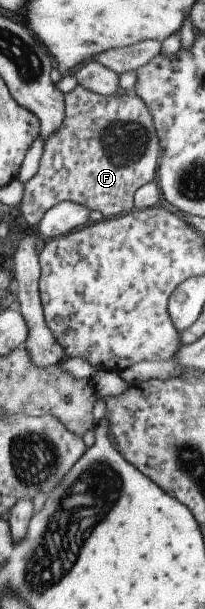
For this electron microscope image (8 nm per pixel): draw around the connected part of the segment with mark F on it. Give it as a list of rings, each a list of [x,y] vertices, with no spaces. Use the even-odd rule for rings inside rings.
[[[78,83],[64,94],[63,127],[44,141],[39,158],[38,173],[24,184],[24,199],[18,209],[28,225],[43,225],[46,212],[62,202],[82,204],[92,211],[100,211],[104,218],[115,218],[130,213],[135,206],[136,192],[147,183],[158,179],[158,159],[161,141],[147,103],[135,92],[121,91],[105,96]]]

